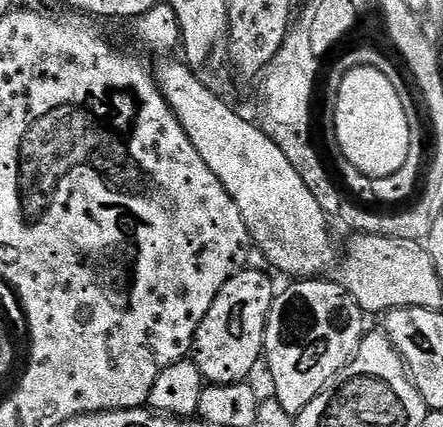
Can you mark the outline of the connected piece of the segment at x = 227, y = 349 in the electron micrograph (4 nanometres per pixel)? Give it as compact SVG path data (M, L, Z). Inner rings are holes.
M249 266L235 273L223 286L223 290L219 290L215 302L211 302L211 310L207 310L207 318L199 322L199 330L193 339L191 359L209 384L239 384L248 381L253 367L257 363L259 365L262 363L265 351L265 331L275 295L273 280L268 276L270 273L265 272L256 272L253 266Z

